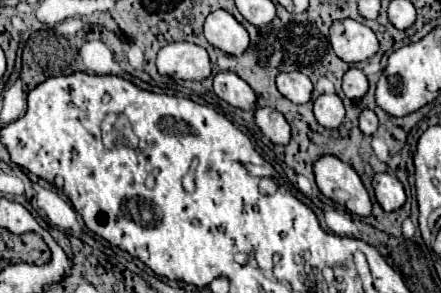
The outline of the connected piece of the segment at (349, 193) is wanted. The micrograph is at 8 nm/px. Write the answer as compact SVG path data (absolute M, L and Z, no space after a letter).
M320 156L314 162L314 178L318 190L326 198L344 204L352 214L358 216L372 214L370 196L360 176L350 164L344 164L336 156Z

